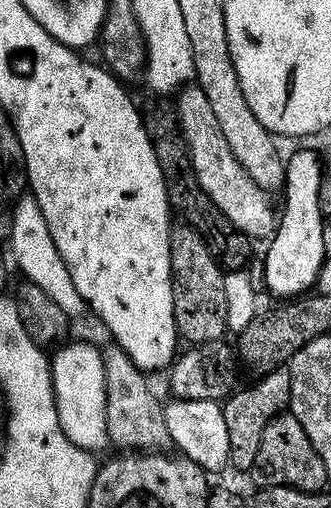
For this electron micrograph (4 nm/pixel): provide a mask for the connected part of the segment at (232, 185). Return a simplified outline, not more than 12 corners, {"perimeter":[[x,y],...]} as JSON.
{"perimeter":[[197,84],[179,132],[203,191],[242,234],[270,239],[272,195],[241,168]]}

